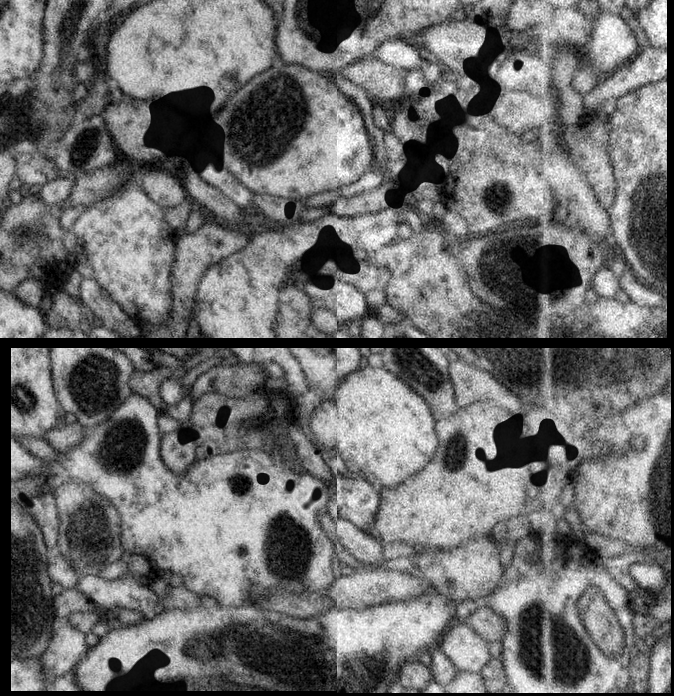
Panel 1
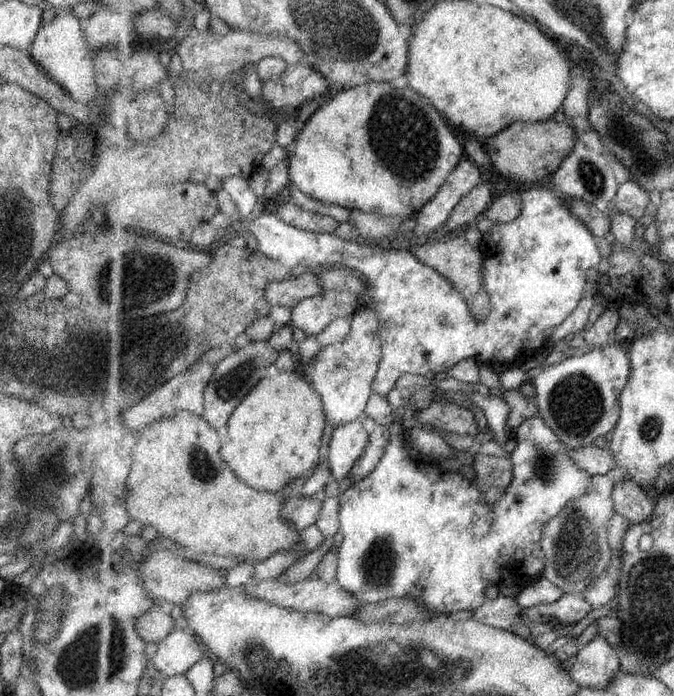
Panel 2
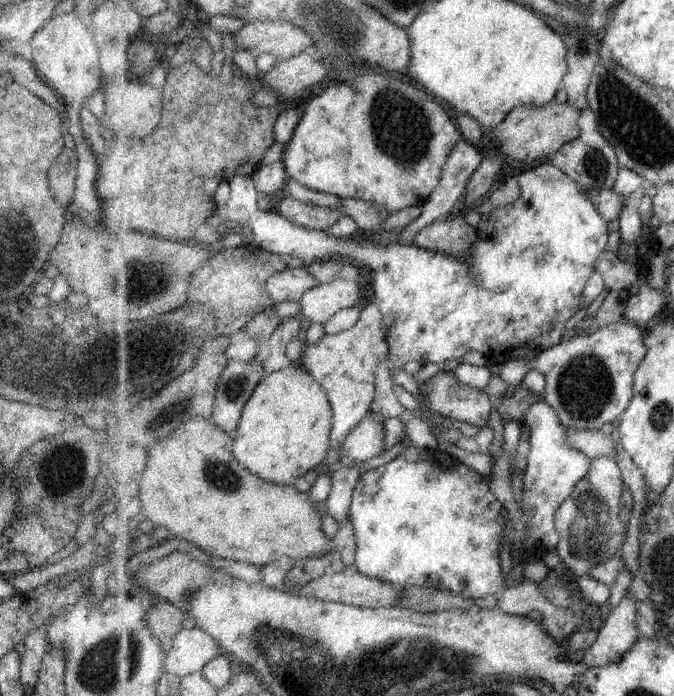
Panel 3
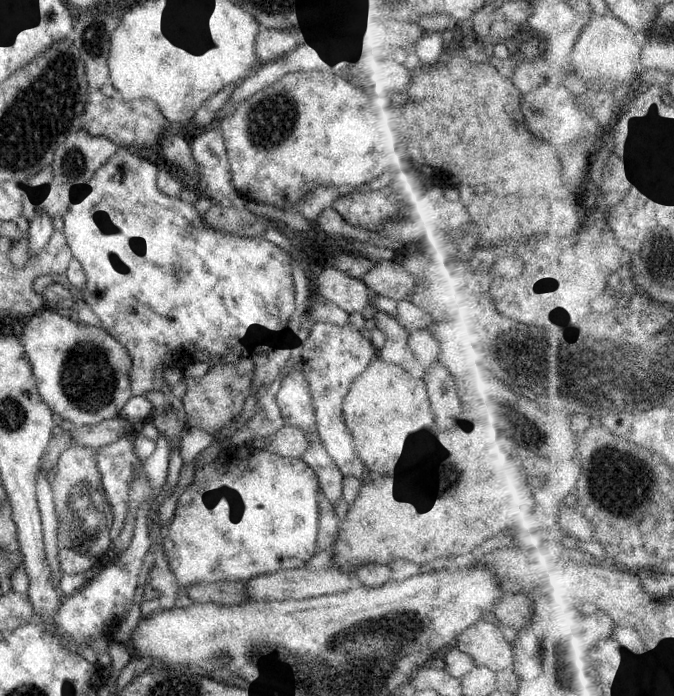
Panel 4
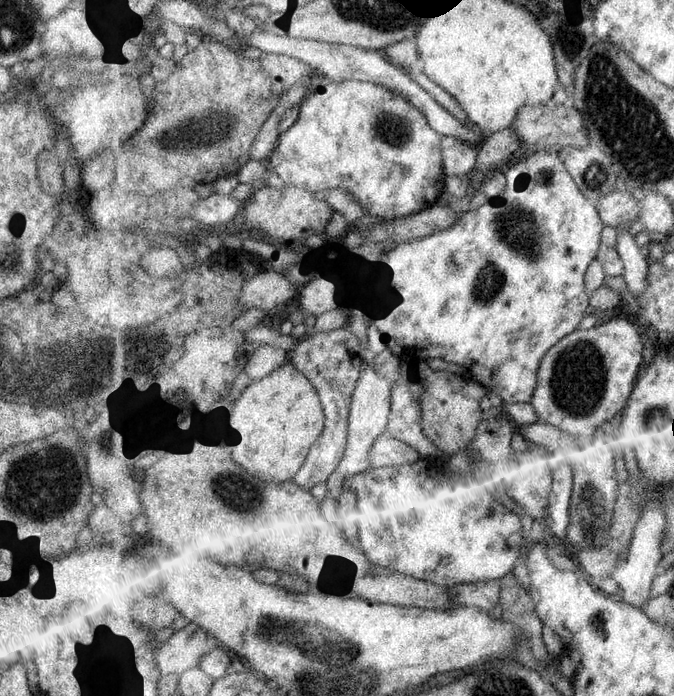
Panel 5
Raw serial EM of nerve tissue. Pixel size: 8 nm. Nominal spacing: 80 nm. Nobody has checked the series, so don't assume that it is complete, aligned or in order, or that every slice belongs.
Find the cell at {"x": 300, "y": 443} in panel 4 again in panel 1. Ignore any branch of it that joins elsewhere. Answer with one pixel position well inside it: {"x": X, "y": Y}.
{"x": 326, "y": 422}

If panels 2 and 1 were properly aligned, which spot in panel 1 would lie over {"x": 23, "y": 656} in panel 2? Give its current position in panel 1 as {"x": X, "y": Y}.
{"x": 627, "y": 657}

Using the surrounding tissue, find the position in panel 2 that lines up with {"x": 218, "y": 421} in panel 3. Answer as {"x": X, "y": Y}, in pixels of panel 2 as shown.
{"x": 207, "y": 423}

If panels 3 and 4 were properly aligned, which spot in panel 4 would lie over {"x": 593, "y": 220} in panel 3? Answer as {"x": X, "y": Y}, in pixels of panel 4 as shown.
{"x": 78, "y": 214}

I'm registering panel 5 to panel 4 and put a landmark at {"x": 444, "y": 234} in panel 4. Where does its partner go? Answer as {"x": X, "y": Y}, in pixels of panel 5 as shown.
{"x": 223, "y": 229}

